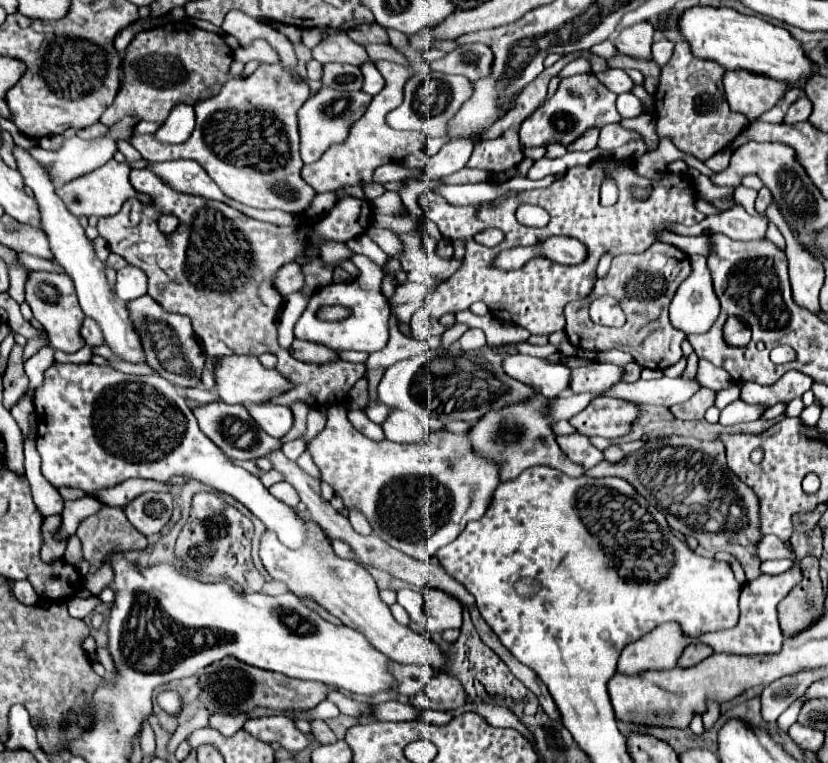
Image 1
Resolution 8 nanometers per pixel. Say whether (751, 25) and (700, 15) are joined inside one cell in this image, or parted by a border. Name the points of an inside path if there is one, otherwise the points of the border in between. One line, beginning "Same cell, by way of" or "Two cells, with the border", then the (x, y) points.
Same cell, by way of (742, 25), (726, 33)

